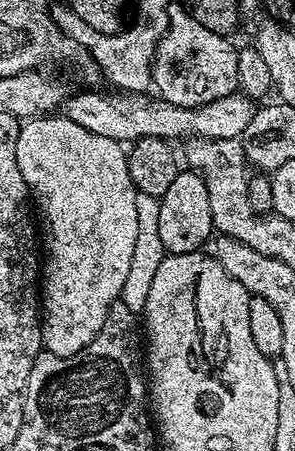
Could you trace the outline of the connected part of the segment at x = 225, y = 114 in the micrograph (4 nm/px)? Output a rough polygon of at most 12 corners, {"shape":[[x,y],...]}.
{"shape":[[128,93],[127,136],[242,139],[246,96],[185,108]]}

